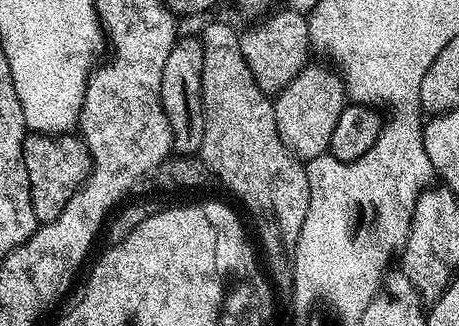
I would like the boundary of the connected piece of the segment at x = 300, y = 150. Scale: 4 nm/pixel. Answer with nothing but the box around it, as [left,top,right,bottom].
[273,66,347,161]

